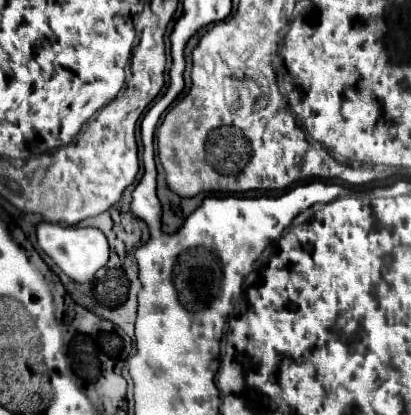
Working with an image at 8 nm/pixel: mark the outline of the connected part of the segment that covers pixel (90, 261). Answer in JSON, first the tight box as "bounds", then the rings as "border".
{"bounds":[38,224,110,282],"border":[[[38,224],[38,244],[40,248],[60,266],[64,274],[68,274],[76,282],[90,282],[102,266],[106,266],[110,248],[106,236],[96,228],[82,228],[82,226],[62,226],[62,224]]]}

